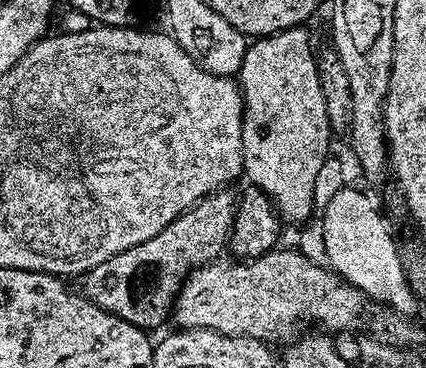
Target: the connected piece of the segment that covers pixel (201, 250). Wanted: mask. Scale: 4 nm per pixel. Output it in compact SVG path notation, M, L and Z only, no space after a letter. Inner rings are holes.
M228 190L203 196L193 208L186 209L174 222L154 234L154 238L146 238L146 242L130 246L83 273L79 291L102 310L139 328L153 330L167 316L169 319L185 275L225 255L236 217L236 201L237 197L231 196Z

